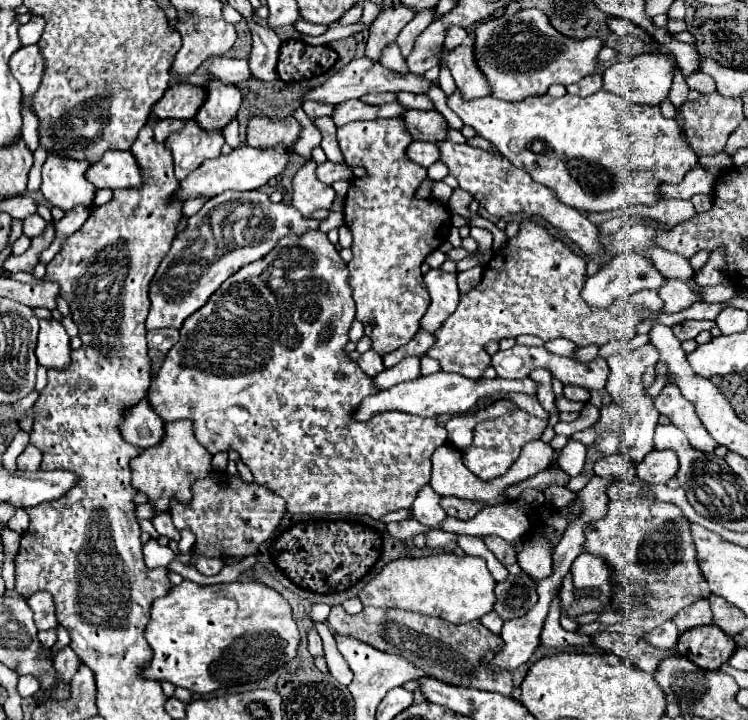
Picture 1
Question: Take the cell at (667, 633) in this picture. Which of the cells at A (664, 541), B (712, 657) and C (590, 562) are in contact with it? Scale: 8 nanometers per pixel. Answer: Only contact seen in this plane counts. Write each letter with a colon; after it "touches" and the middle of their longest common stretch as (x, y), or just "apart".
A: touches (657, 626)
B: touches (677, 641)
C: apart

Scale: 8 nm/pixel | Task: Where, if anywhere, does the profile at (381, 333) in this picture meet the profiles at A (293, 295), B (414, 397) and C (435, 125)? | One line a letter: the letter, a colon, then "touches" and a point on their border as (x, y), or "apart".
A: touches (350, 290)
B: apart
C: touches (405, 128)

